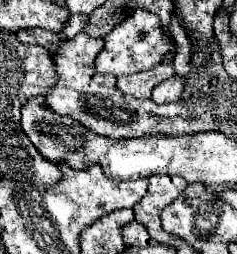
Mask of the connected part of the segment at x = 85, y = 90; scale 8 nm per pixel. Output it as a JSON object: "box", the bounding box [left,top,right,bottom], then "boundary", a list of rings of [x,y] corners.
{"box":[44,33,218,137],"boundary":[[[78,33],[72,41],[62,41],[58,51],[52,55],[52,63],[58,73],[58,81],[44,95],[46,105],[58,113],[72,117],[86,129],[96,131],[106,137],[140,137],[140,135],[192,135],[200,131],[216,131],[218,129],[218,113],[212,111],[206,101],[196,99],[188,103],[170,103],[156,105],[152,99],[132,99],[116,89],[116,77],[112,75],[96,75],[92,71],[92,63],[102,49],[100,39],[92,39],[84,33]]]}

